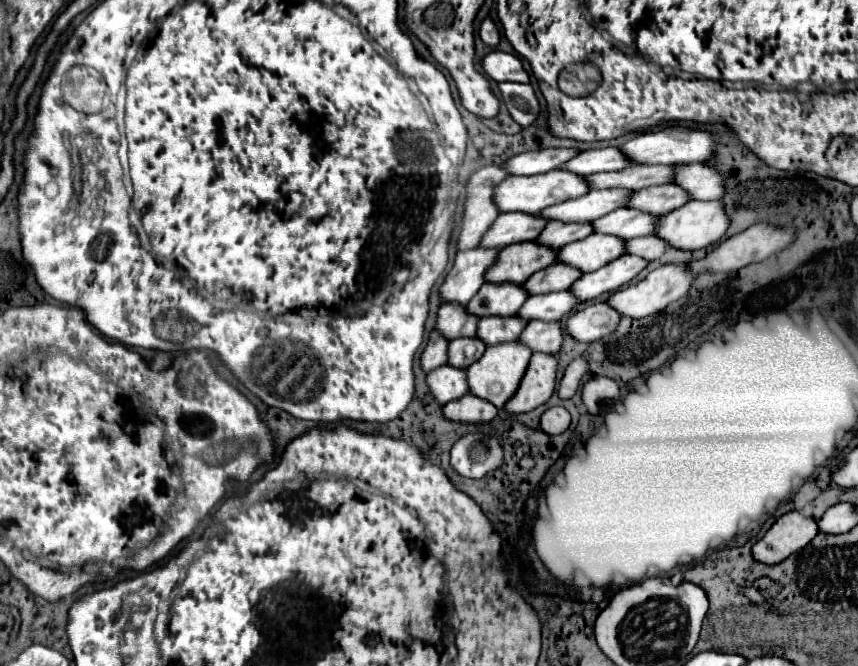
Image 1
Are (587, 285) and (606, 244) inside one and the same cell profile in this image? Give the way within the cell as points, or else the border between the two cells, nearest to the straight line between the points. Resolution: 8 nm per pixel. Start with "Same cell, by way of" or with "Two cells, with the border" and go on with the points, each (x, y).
Two cells, with the border (583, 273), (595, 272), (627, 253)

